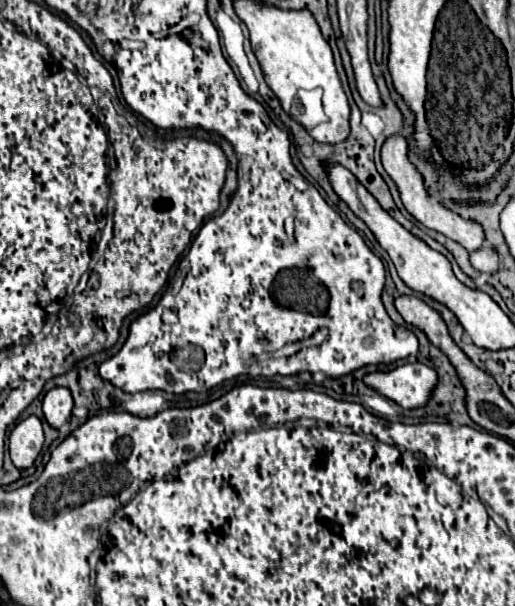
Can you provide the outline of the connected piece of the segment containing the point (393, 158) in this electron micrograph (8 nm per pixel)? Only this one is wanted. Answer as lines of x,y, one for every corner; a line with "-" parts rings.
394,134
390,136
384,146
382,146
382,164
386,168
386,172
396,180
398,184
398,190
400,190
400,196
402,196
402,202
406,206
406,210
418,218
424,226
432,228
432,230
438,230
442,232
444,236
448,236
450,240
462,244
468,252
474,252
478,248
484,246
486,238
484,238
484,228
476,222
476,220
466,220
462,218
460,214
448,210
442,202
436,202
428,196
428,190
424,186
424,178
422,174
418,172
418,166
414,162
410,162
410,148
408,148
408,138
406,136
400,136
400,134

